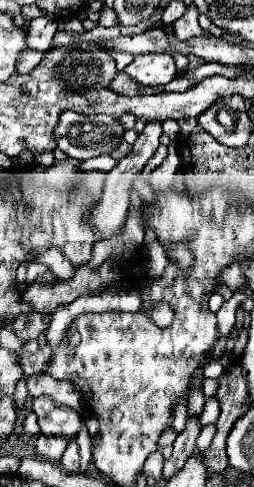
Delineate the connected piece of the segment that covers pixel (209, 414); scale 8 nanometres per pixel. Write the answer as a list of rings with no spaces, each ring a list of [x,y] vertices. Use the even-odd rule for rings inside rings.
[[[213,397],[213,399],[209,399],[205,403],[205,409],[203,409],[201,417],[199,417],[199,423],[201,423],[201,427],[205,427],[205,425],[215,423],[217,417],[219,417],[219,401]]]

